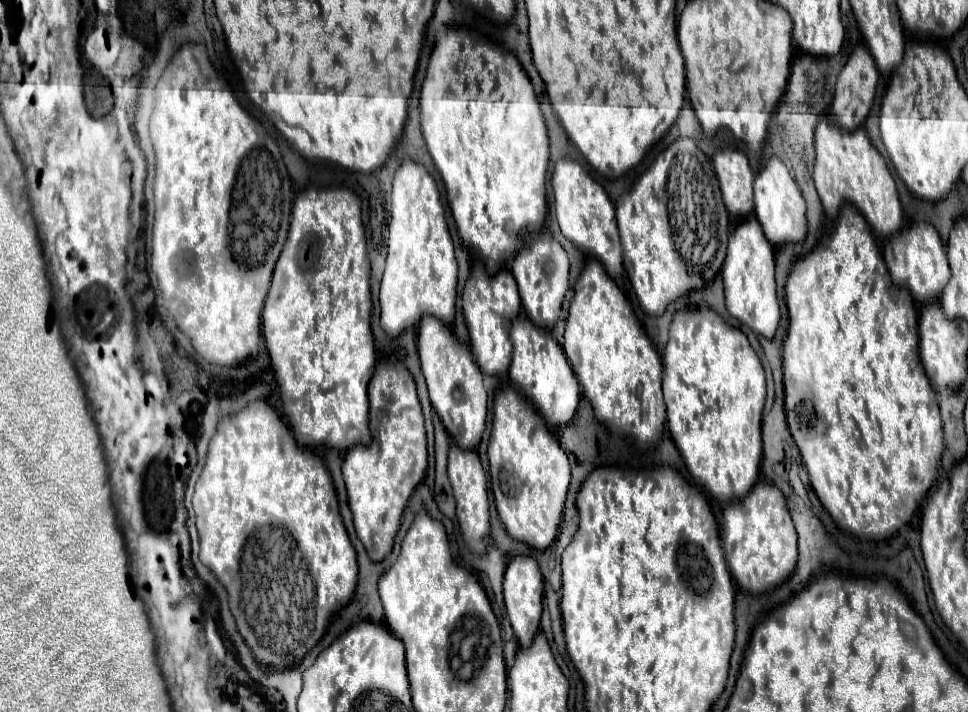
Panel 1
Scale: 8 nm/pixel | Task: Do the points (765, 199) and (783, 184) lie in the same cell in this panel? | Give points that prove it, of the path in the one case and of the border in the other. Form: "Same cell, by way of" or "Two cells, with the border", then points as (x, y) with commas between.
Same cell, by way of (772, 197)

